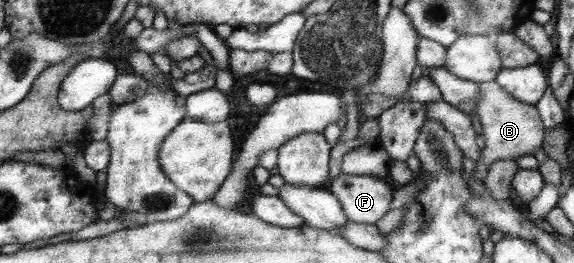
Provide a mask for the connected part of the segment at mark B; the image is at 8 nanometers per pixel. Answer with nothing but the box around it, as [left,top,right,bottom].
[473,80,545,183]

